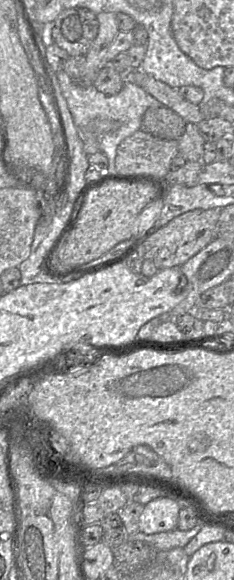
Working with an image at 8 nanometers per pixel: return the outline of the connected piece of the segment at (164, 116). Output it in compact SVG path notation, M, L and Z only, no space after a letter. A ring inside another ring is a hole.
M165 106L149 107L142 116L141 130L162 139L179 140L187 122L173 109Z

